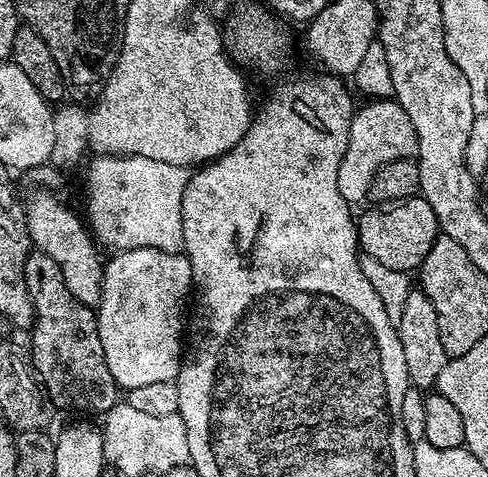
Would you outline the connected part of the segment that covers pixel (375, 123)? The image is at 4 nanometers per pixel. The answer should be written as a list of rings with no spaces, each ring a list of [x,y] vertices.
[[[375,98],[367,105],[360,107],[351,118],[349,130],[349,146],[345,150],[345,158],[341,158],[341,170],[337,170],[337,190],[341,190],[341,198],[345,198],[348,204],[358,206],[362,200],[369,197],[369,186],[373,182],[373,174],[381,166],[385,166],[394,160],[409,160],[418,153],[417,134],[413,130],[413,122],[409,122],[409,114],[400,106],[394,98]]]

